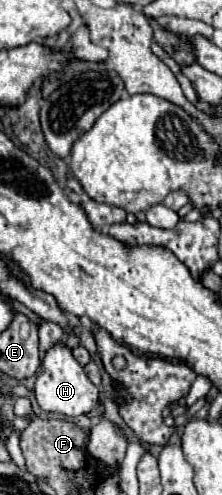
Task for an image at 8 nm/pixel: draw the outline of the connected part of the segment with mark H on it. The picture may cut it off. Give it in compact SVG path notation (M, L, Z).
M56 344L46 352L46 358L42 362L42 372L36 378L34 394L42 410L58 412L68 418L84 416L92 412L100 402L98 388L88 380L88 376L84 374L84 368L74 360L72 352L64 344Z

